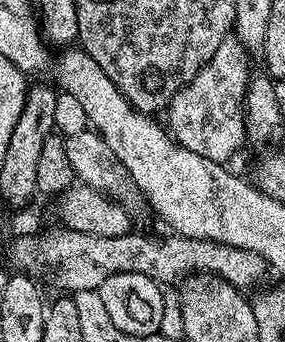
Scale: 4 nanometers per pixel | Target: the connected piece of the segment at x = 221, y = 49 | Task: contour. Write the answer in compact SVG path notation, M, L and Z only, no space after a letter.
M228 37L217 45L213 57L209 57L193 77L171 98L171 104L165 108L166 126L176 143L180 143L189 153L197 153L197 157L209 157L209 161L217 161L221 164L228 162L227 158L238 149L247 139L247 121L245 118L245 104L247 102L247 84L251 82L253 68L247 52L238 39Z

